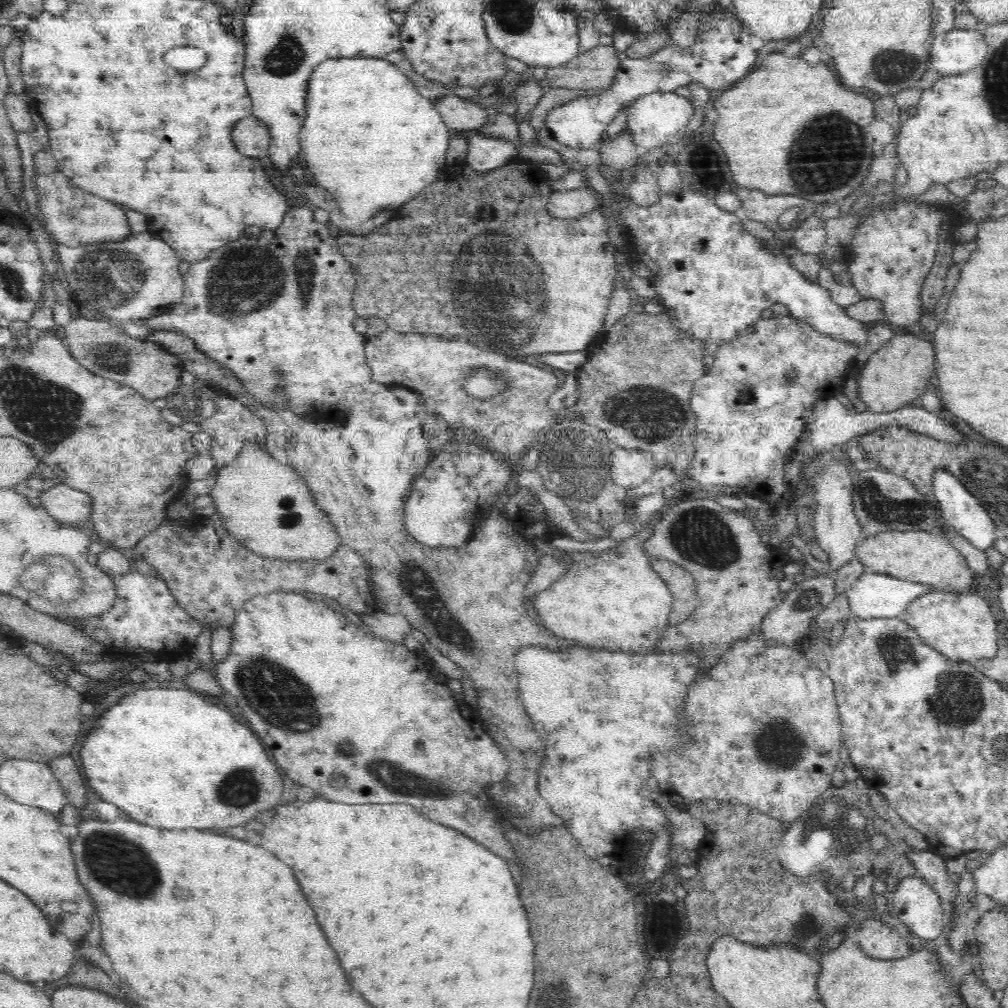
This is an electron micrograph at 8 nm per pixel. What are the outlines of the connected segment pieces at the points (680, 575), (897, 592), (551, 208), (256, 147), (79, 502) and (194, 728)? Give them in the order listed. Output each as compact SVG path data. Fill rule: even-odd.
M650 558L650 561L651 569L658 573L673 594L669 624L682 624L683 620L691 616L695 608L698 585L687 570L672 561L654 558Z
M865 572L855 580L852 587L847 591L848 604L853 616L862 620L874 618L894 618L900 616L908 605L923 596L924 594L933 592L935 589L926 584L909 582L908 580L900 580L895 576L880 572Z
M586 186L553 192L547 204L547 211L555 218L580 218L586 212L599 208L599 205L598 193Z
M252 115L235 124L232 138L240 154L257 158L268 153L271 141L268 127Z
M64 483L46 492L34 493L41 499L41 507L55 520L75 528L82 528L92 515L92 498Z
M138 689L112 706L96 726L79 751L86 786L103 801L122 806L134 820L152 828L172 830L186 826L206 830L242 826L260 810L275 809L280 802L280 768L257 734L228 708L206 704L202 694L192 689Z

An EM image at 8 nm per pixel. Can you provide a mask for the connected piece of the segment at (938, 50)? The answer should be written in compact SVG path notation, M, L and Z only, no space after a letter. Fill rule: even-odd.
M980 27L953 29L936 35L929 44L930 66L942 75L971 71L982 64L987 43Z

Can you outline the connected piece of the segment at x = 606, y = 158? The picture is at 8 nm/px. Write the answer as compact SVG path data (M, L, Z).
M624 130L613 139L604 139L597 149L602 165L622 170L640 162L636 157L636 147L631 134Z

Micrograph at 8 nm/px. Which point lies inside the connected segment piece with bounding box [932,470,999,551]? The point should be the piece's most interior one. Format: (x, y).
(957, 506)

